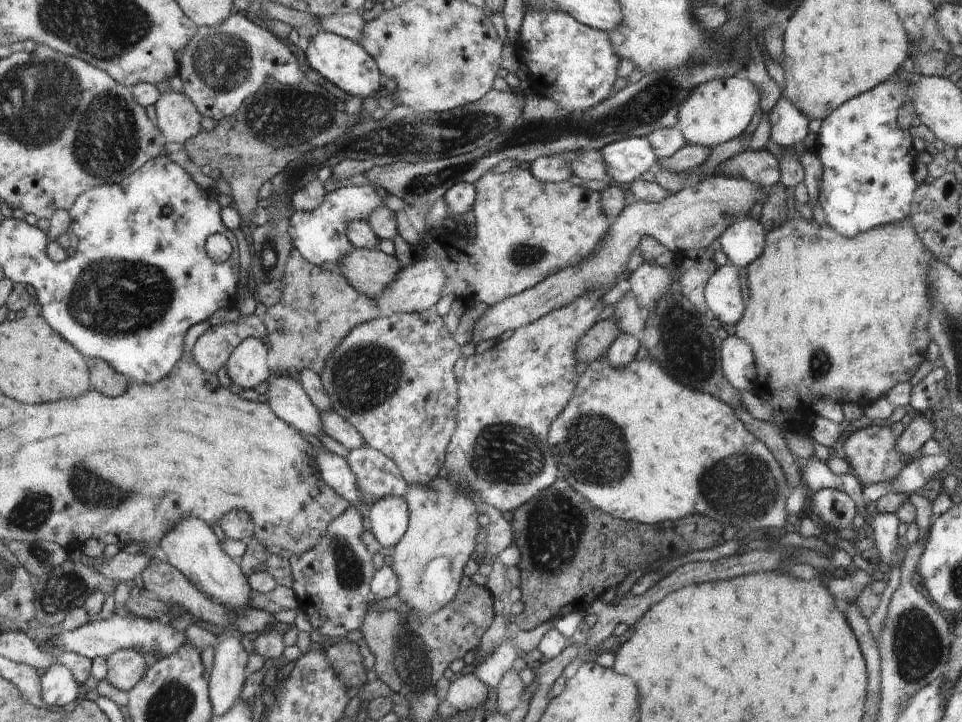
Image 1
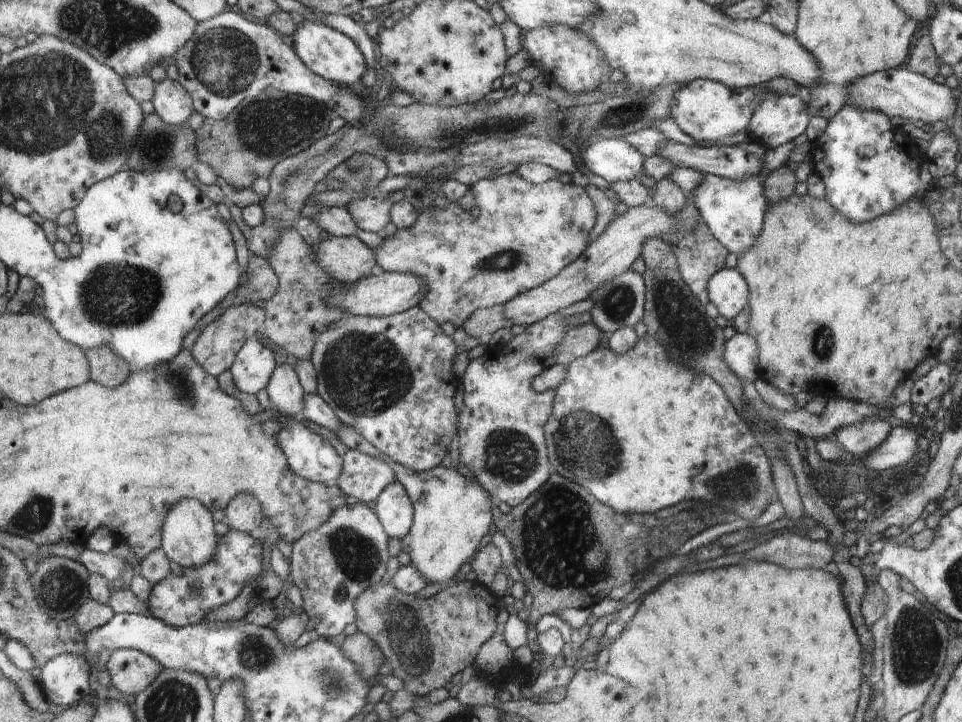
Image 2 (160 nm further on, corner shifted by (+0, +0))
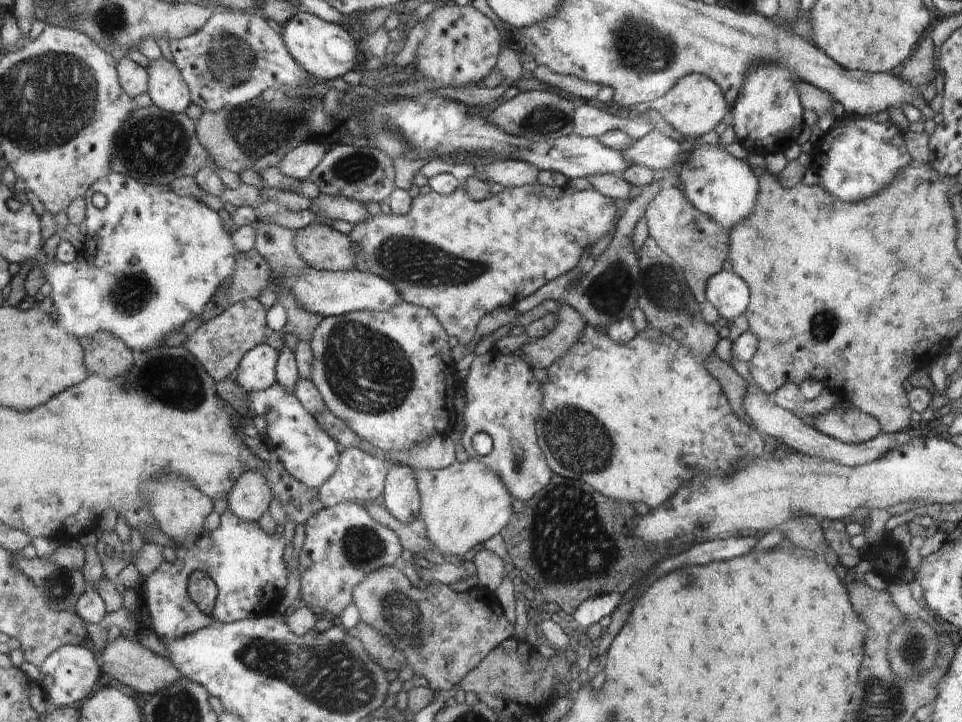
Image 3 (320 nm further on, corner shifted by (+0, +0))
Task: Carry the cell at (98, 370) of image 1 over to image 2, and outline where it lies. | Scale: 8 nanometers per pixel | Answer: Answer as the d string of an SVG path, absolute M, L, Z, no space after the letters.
M107 346L88 349L87 357L91 361L92 381L111 389L122 385L132 371L132 367Z

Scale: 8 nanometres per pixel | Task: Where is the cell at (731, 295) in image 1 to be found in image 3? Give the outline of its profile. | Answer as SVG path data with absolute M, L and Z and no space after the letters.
M722 270L707 283L706 298L720 314L722 322L743 315L750 305L750 288L744 279Z

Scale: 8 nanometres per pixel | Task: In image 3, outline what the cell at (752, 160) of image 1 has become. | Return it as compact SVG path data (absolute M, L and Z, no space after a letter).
M668 130L651 131L621 152L628 164L646 166L652 171L669 168L680 154L680 144L668 136Z

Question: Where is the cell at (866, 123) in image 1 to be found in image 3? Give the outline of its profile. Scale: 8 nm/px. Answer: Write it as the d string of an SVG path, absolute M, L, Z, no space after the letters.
M861 117L857 120L844 118L836 122L826 139L825 148L815 150L814 168L820 177L820 185L835 198L848 203L879 194L914 163L899 128L890 121L879 124Z

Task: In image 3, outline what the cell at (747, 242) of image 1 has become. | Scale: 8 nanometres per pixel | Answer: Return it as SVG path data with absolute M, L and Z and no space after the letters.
M695 146L677 173L674 187L682 192L691 206L714 219L728 234L754 212L760 194L760 180L746 162L731 156L725 148Z

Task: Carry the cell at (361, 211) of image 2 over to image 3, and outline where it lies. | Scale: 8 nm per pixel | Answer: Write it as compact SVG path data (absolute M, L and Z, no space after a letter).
M327 195L318 196L312 201L311 210L321 217L322 221L337 221L342 220L350 224L357 224L367 220L370 214L367 212L364 203L347 198L347 197L332 197Z

